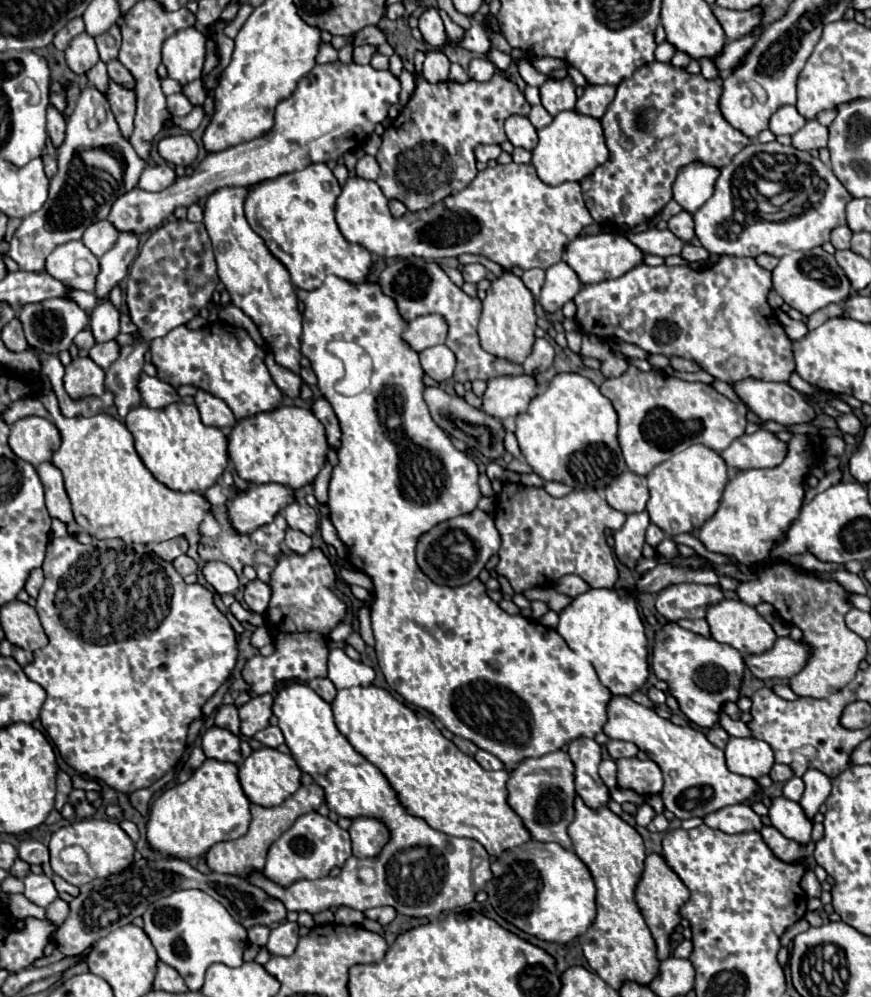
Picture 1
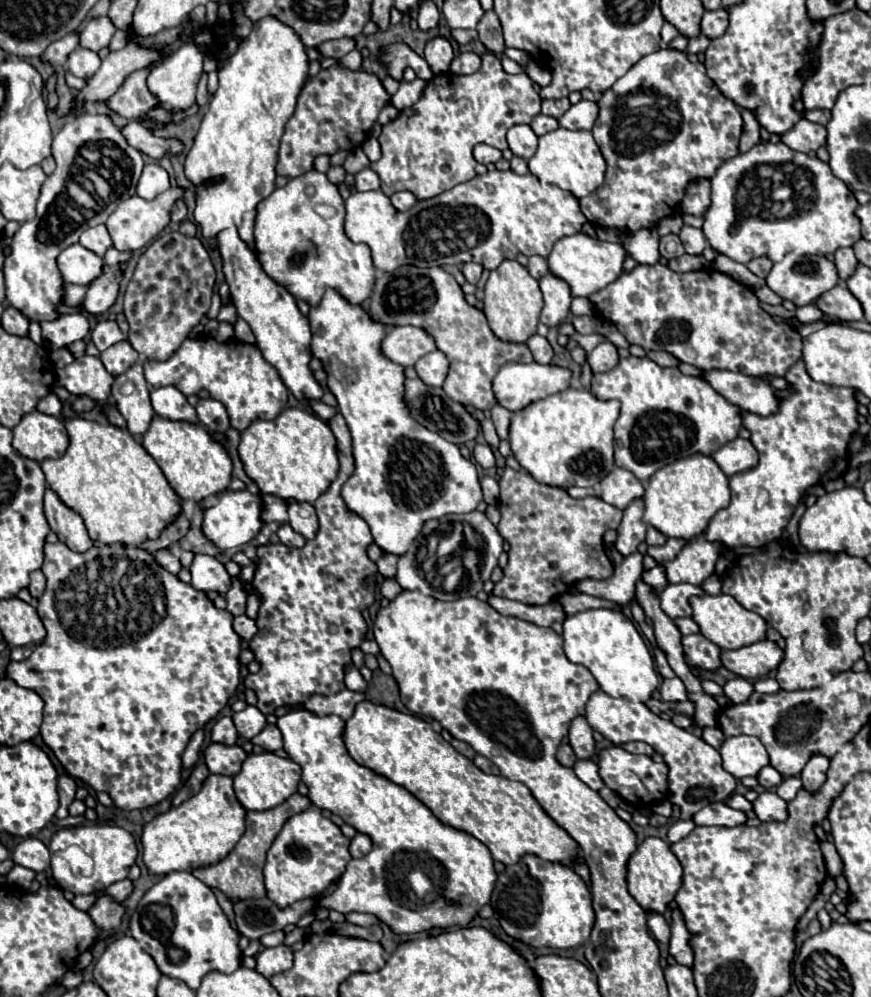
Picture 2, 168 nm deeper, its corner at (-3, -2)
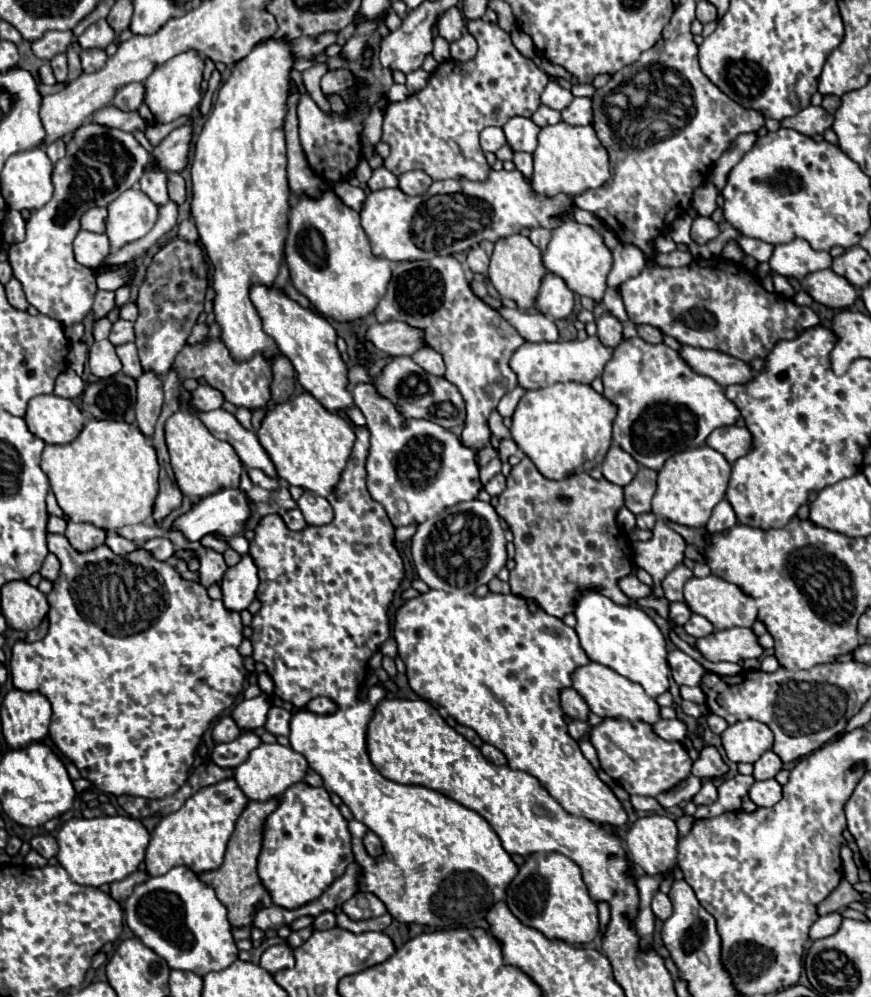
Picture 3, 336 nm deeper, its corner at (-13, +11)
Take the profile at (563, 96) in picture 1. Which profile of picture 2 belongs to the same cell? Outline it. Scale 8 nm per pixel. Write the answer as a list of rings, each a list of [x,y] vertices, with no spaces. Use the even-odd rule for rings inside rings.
[[[543,99],[543,103],[541,103],[541,113],[559,119],[569,107],[571,107],[569,99]]]

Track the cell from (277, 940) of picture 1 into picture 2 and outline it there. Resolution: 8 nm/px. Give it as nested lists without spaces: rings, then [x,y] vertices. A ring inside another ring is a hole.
[[[279,945],[279,947],[263,949],[261,953],[257,953],[255,971],[269,979],[273,975],[285,973],[287,969],[291,969],[291,965],[293,965],[293,951],[287,945]]]

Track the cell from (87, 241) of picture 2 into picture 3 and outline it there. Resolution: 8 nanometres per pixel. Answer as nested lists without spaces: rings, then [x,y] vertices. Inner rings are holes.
[[[91,208],[83,214],[81,228],[95,234],[105,234],[105,220],[107,220],[107,208]]]

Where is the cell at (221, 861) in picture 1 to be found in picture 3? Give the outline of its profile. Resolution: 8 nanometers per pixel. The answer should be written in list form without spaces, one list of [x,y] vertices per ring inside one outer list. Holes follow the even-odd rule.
[[[271,798],[267,802],[249,802],[247,808],[243,810],[243,814],[237,820],[237,826],[235,826],[235,832],[229,840],[227,854],[225,854],[225,860],[223,860],[221,868],[199,874],[199,878],[203,882],[207,882],[209,886],[215,888],[217,898],[227,906],[231,926],[251,926],[251,920],[253,920],[255,912],[259,908],[265,908],[265,906],[273,904],[267,888],[261,884],[261,878],[257,874],[257,858],[259,858],[261,844],[263,844],[265,820],[271,812],[277,810],[277,804],[281,804],[279,798]]]

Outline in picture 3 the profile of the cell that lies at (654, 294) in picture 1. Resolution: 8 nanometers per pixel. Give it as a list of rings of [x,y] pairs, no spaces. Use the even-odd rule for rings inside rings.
[[[725,258],[693,260],[683,268],[661,268],[655,260],[647,260],[641,274],[623,282],[619,292],[633,324],[655,326],[681,344],[719,350],[745,362],[765,358],[779,340],[795,340],[819,324],[811,308],[801,310],[795,302],[779,302],[741,264]]]

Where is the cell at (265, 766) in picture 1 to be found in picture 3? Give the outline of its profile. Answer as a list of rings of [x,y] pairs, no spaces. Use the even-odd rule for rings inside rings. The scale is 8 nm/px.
[[[261,744],[255,748],[249,758],[235,770],[235,780],[239,788],[245,792],[249,800],[265,802],[273,796],[281,796],[289,786],[301,782],[305,778],[309,764],[303,754],[295,752],[291,746],[281,746],[281,744]]]

